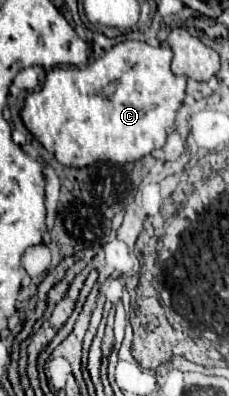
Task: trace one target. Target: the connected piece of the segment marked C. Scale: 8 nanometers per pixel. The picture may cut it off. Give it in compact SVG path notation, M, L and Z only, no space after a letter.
M123 41L87 67L55 67L45 75L45 85L27 95L19 113L21 121L31 135L65 167L89 167L95 161L139 161L153 149L161 149L165 145L167 133L173 129L175 111L181 107L185 97L187 79L171 73L171 57L173 53L169 45L151 47L143 41Z

